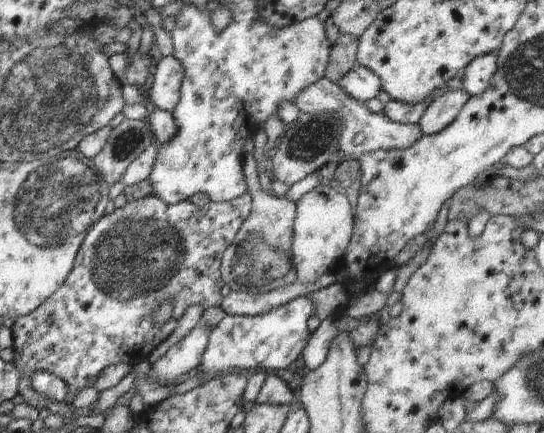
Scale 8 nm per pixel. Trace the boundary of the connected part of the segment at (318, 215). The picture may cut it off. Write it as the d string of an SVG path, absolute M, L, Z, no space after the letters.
M329 183L305 193L295 203L293 223L293 242L291 245L292 263L296 270L297 281L301 284L317 282L324 273L330 272L338 259L342 259L353 232L352 209L344 193L334 191Z

